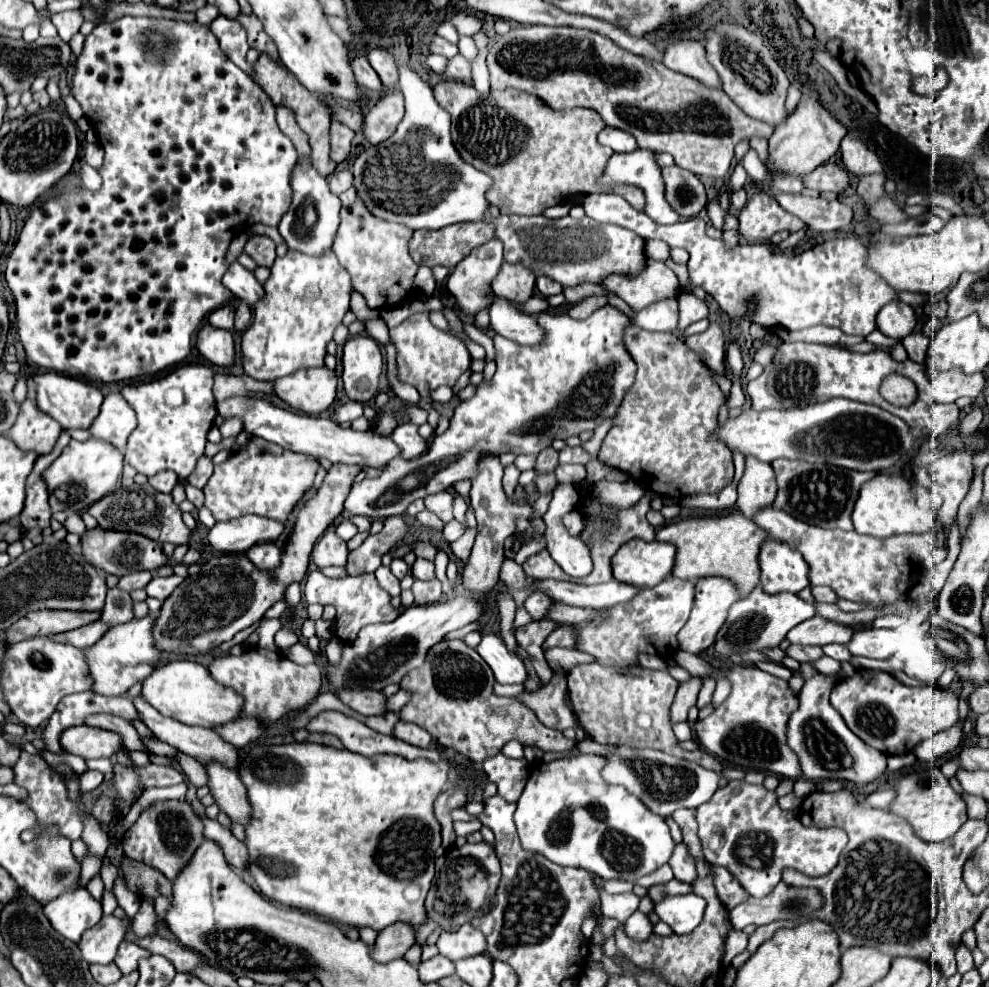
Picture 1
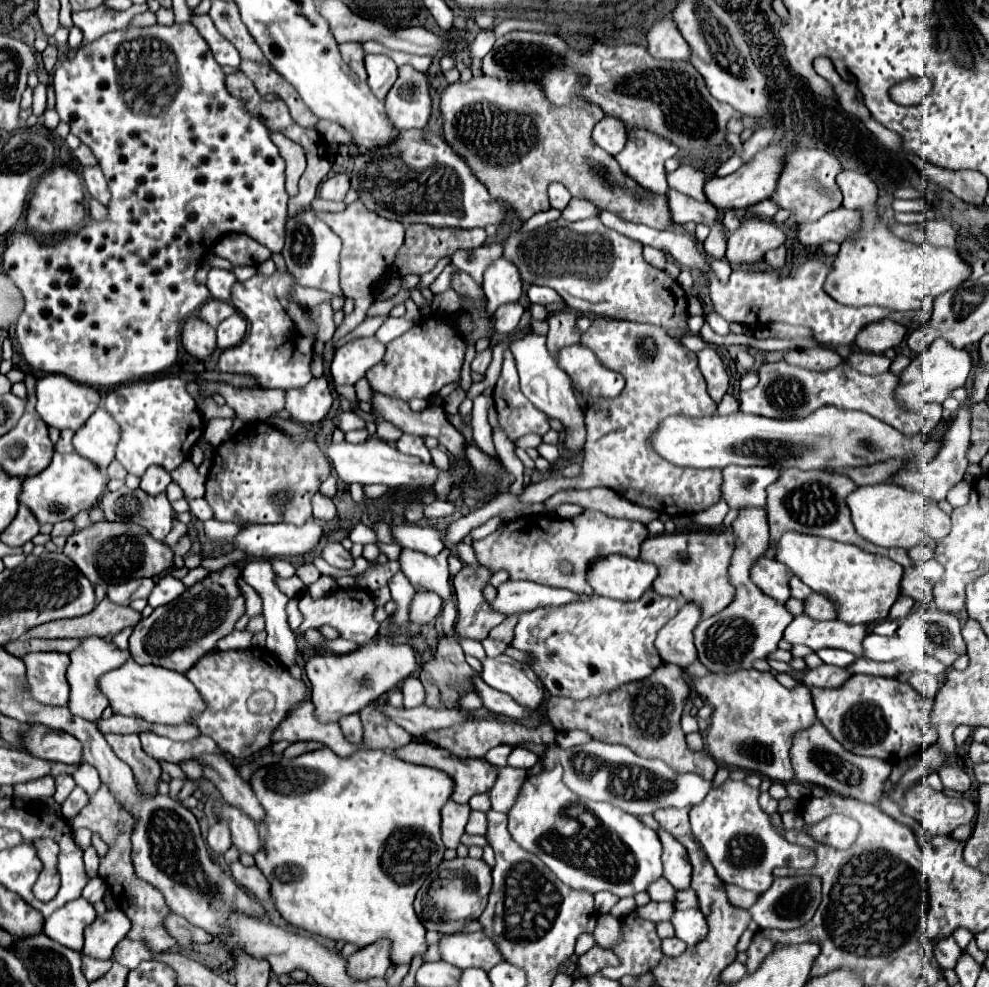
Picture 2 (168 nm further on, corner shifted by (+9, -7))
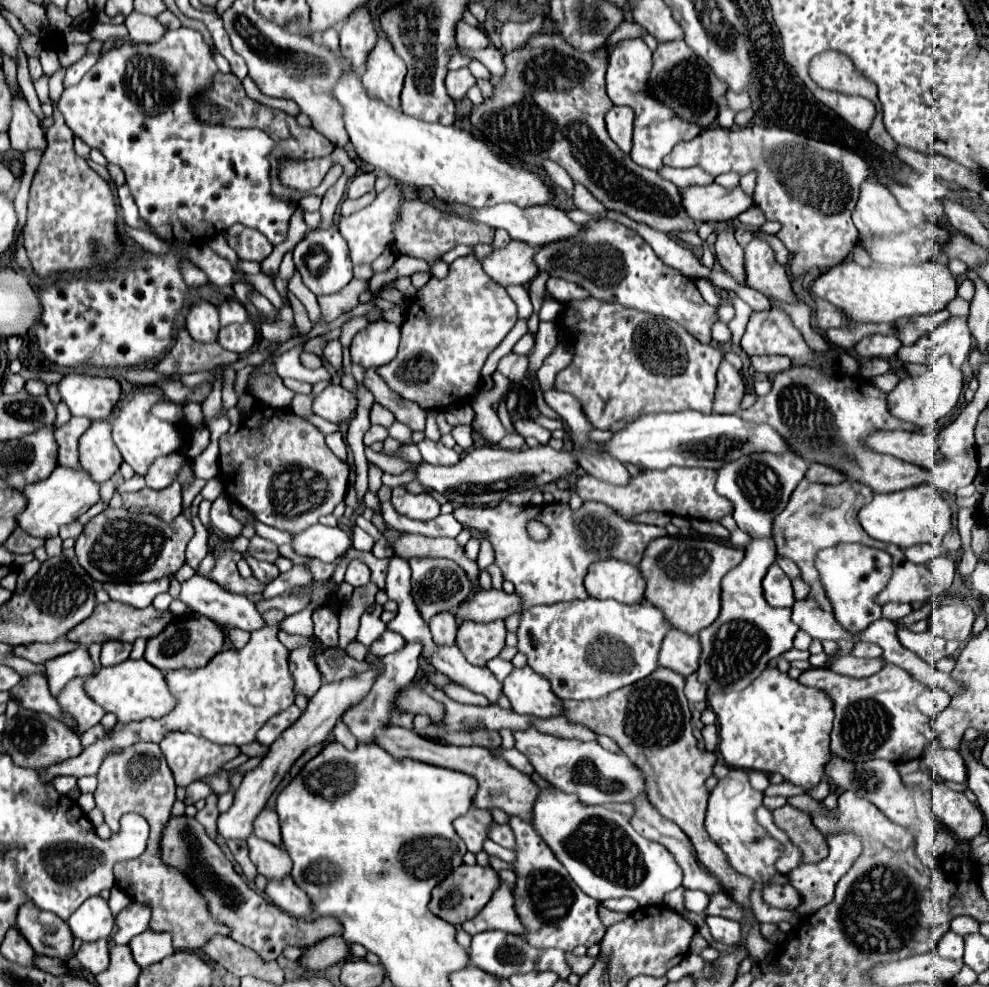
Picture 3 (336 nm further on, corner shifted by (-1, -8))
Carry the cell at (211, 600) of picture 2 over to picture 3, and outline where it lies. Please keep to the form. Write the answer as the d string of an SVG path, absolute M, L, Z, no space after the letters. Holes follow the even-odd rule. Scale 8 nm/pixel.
M199 614L177 616L159 636L147 640L147 662L159 668L161 672L175 668L199 668L207 664L221 650L221 646L223 646L223 632L215 622Z

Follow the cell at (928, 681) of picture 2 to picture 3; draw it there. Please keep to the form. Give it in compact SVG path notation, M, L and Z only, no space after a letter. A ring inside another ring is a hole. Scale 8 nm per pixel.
M925 688L925 692L919 696L919 710L927 716L927 718L935 718L939 716L939 712L943 712L947 708L947 704L951 702L949 694L943 690L933 690L933 688Z

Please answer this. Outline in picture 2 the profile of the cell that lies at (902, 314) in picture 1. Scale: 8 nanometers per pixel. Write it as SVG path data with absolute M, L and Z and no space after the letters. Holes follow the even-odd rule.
M881 319L875 323L869 323L863 327L863 331L857 335L855 343L859 349L869 353L883 353L885 349L897 347L905 337L905 327L891 319Z

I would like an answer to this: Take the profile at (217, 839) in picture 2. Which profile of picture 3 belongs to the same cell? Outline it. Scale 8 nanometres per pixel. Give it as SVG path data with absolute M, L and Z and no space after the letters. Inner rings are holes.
M375 662L373 664L373 670L367 670L359 676L353 676L353 678L345 678L341 682L331 682L331 684L325 684L317 690L317 694L311 698L307 710L303 712L303 716L299 716L299 722L291 724L291 728L287 728L287 732L283 732L283 736L279 736L279 740L275 740L271 746L269 746L269 752L265 754L265 758L261 760L261 764L247 772L241 786L237 788L235 792L235 800L233 800L233 806L219 816L219 834L223 838L249 838L251 832L253 832L253 820L255 816L259 816L259 812L265 808L269 796L275 792L275 788L281 784L281 780L285 778L285 774L291 770L293 762L309 748L309 746L315 746L315 744L323 744L333 726L337 724L337 720L343 716L343 712L357 704L373 686L375 678L377 678L377 668L383 668L381 662Z

